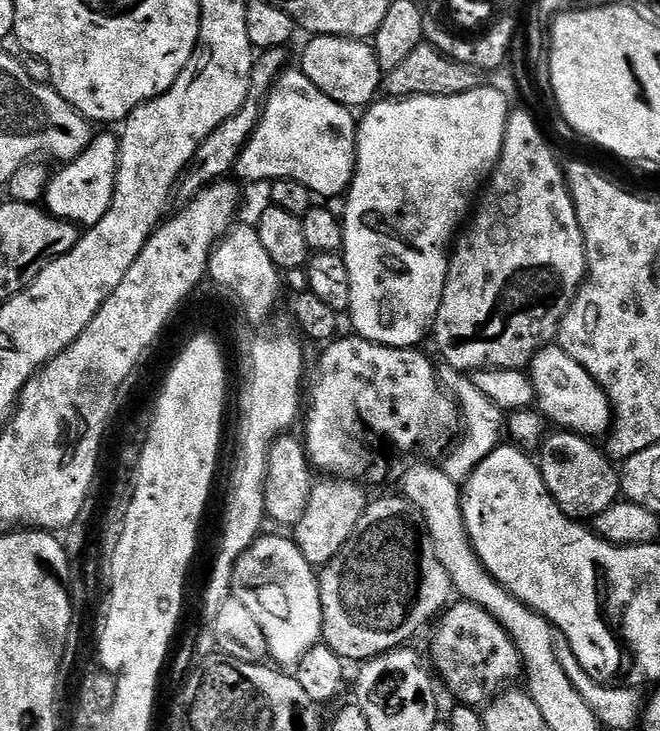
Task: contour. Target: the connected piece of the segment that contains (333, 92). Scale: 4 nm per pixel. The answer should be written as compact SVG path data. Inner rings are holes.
M312 36L309 41L300 56L298 68L310 82L314 82L314 86L318 86L318 90L322 90L322 94L326 94L326 98L334 98L334 102L343 108L353 110L363 109L377 99L376 91L379 93L382 88L382 73L376 51L368 40Z

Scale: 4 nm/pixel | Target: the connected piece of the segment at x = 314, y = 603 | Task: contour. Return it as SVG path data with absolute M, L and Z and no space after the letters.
M267 534L257 536L256 541L236 559L230 592L234 599L246 605L250 614L254 614L258 626L262 626L268 656L276 659L273 661L277 665L295 666L306 650L321 643L324 623L318 572L306 558L302 558L302 550L298 550L295 539Z

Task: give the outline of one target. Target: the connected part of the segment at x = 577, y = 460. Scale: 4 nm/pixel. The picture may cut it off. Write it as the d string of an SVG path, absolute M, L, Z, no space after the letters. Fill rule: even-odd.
M552 430L541 439L538 445L538 463L540 473L546 482L546 490L558 502L560 509L567 514L571 520L577 522L591 522L602 510L610 510L610 506L621 499L620 476L615 463L603 451L595 448L593 441L586 436L579 436L576 432L567 430Z

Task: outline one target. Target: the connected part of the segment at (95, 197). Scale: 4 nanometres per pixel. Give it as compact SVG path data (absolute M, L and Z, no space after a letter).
M104 130L101 134L93 135L90 146L76 160L67 161L60 173L53 175L48 181L48 188L44 191L42 201L43 207L52 216L59 220L69 220L74 225L83 226L85 229L94 227L98 222L102 222L106 210L110 210L110 202L114 198L114 186L116 185L116 171L120 161L120 142L115 135L111 136L111 131Z

